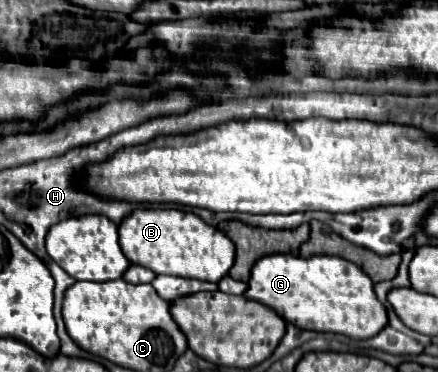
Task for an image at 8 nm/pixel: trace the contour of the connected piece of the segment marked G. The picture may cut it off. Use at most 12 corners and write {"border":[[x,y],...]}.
{"border":[[270,255],[246,299],[312,331],[370,339],[374,283],[340,257]]}

